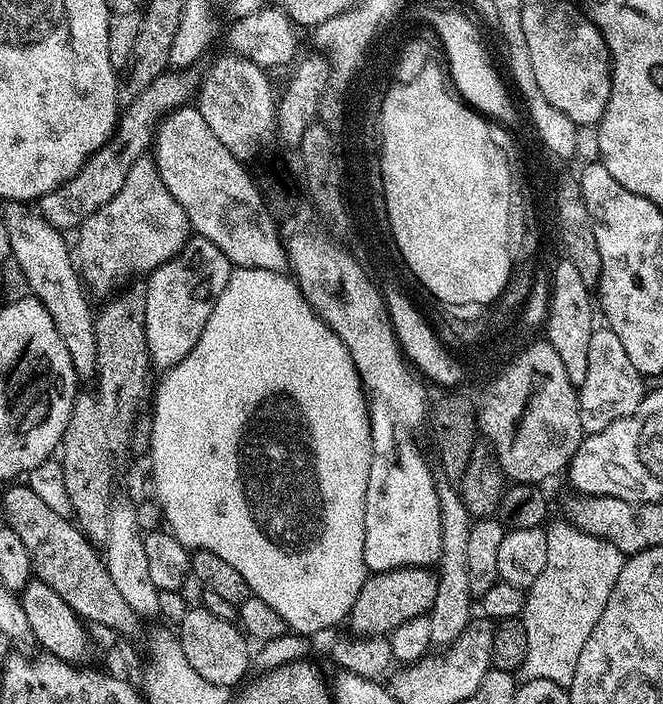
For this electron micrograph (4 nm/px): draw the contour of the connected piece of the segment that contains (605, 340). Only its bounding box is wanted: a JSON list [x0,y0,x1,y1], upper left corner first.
[578,326,646,433]

